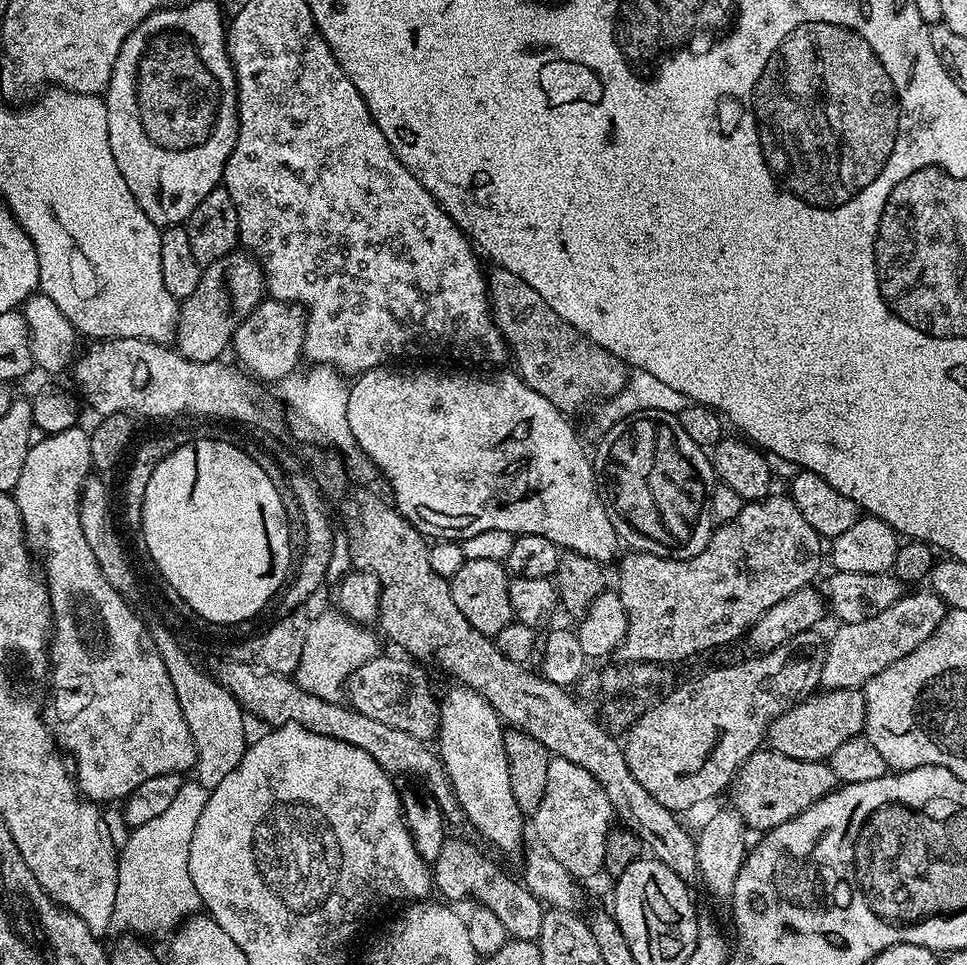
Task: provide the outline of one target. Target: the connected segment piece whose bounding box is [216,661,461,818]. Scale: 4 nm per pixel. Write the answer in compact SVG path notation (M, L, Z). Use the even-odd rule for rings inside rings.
M229 661L224 664L219 672L216 672L217 679L238 699L243 709L257 714L261 720L273 727L298 724L311 732L358 746L358 750L366 750L366 754L370 754L370 758L374 758L374 762L378 762L378 766L382 766L382 770L393 777L399 778L407 772L417 772L428 783L428 788L432 791L429 792L431 799L443 810L445 817L461 815L460 804L452 792L441 757L433 749L432 753L425 741L414 738L404 730L397 730L384 722L368 718L350 706L344 707L343 703L310 695L285 675L262 673L246 663Z

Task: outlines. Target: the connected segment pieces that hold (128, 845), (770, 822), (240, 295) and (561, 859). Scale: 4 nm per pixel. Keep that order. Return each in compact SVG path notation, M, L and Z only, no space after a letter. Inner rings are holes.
M197 782L181 783L178 794L174 794L174 799L166 811L158 814L158 818L150 818L150 822L129 831L128 840L119 849L116 861L118 886L114 898L114 914L108 927L109 933L139 934L144 938L160 936L163 932L171 933L189 916L197 915L201 911L200 895L198 890L194 890L194 882L190 878L190 842L194 838L198 818L202 818L202 810L206 810L208 794L209 789Z
M771 750L755 752L738 769L732 777L730 793L732 792L731 811L737 812L749 829L757 828L757 833L769 832L774 826L782 826L782 822L790 822L798 814L802 814L814 802L818 802L823 796L829 796L836 791L838 781L834 770L826 763L818 760L799 760L798 758L786 758L786 754L778 754Z
M237 250L230 253L226 258L218 258L218 262L207 265L201 271L200 281L194 290L194 294L190 294L180 304L180 317L176 320L176 331L174 333L175 351L194 362L220 360L223 357L223 352L229 351L238 326L258 307L265 296L264 271L260 269L259 264L247 251Z
M552 758L541 805L534 815L539 847L556 859L574 878L585 878L603 869L606 840L613 827L614 809L608 795L582 766Z

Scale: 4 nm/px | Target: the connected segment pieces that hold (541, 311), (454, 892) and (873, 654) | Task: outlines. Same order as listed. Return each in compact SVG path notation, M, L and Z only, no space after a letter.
M499 266L491 270L493 272L489 271L486 276L486 291L492 309L492 320L496 323L496 329L504 336L511 363L516 363L515 371L524 384L530 386L530 390L542 394L546 402L550 402L565 414L573 414L572 412L578 411L583 404L588 404L591 400L611 398L623 390L630 375L630 369L623 360L618 359L610 350L598 346L598 342L586 338L586 334L570 326L570 322L558 318L558 314L554 314L554 310L546 306L542 294L538 294L534 286L522 282L518 274L510 274L510 270Z
M445 839L442 850L438 850L438 858L434 861L434 888L448 902L471 898L475 903L490 906L490 910L498 914L498 922L506 926L511 939L540 939L545 905L519 879L511 880L490 857L483 856L468 840Z
M931 590L925 592L909 591L894 606L882 610L882 614L874 614L874 618L866 618L866 622L840 624L837 632L829 639L824 653L824 665L820 675L820 688L863 689L870 678L874 678L882 670L886 670L898 658L909 656L918 646L940 628L946 618L946 605Z

